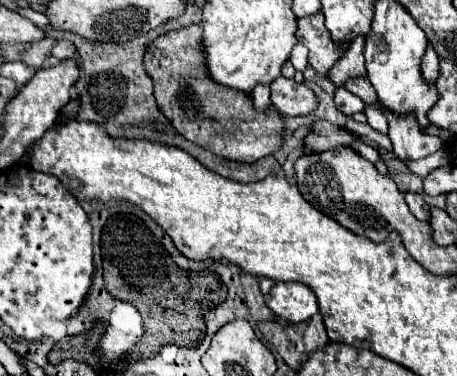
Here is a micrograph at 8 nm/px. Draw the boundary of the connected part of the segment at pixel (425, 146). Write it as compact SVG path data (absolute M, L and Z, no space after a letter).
M377 104L389 122L389 138L393 142L393 152L401 160L421 160L429 154L435 154L441 148L441 138L435 136L423 136L417 124L417 118L413 112L407 116L397 116L393 110L383 108L383 104Z

